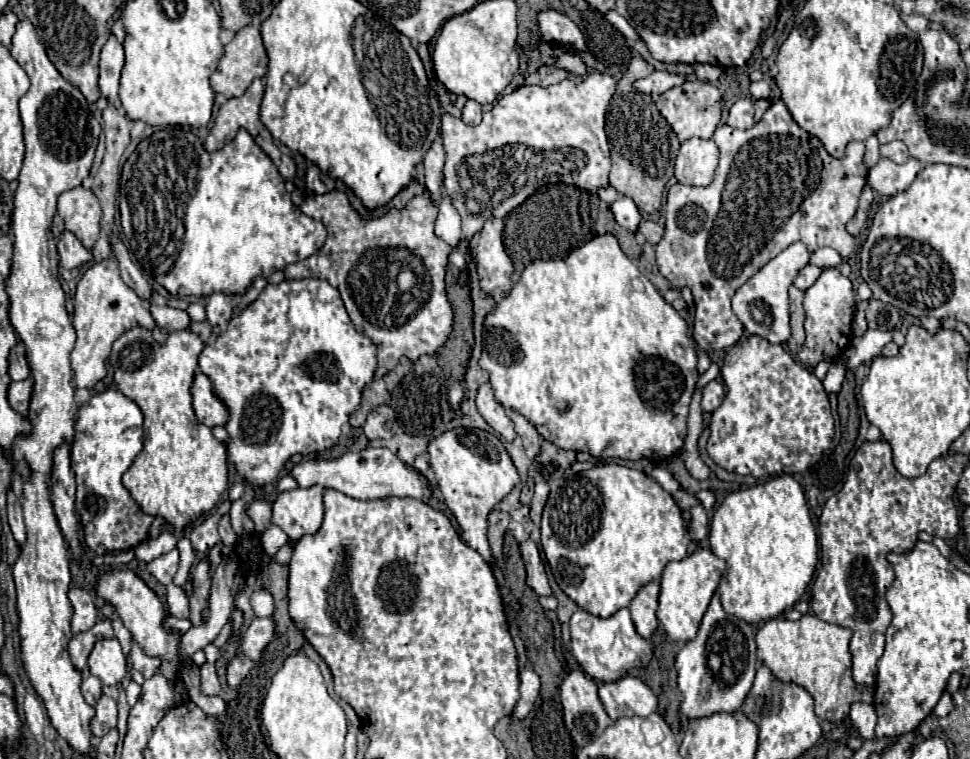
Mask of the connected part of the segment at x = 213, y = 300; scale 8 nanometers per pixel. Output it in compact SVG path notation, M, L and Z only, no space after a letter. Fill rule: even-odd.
M218 292L218 294L212 294L208 298L206 318L212 326L226 328L226 322L232 318L232 314L234 314L234 306L232 306L232 296L230 294Z

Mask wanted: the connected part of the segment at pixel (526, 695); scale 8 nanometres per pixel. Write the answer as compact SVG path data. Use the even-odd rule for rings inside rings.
M526 666L524 670L520 670L520 700L514 708L514 716L524 718L532 710L538 694L540 694L540 676Z

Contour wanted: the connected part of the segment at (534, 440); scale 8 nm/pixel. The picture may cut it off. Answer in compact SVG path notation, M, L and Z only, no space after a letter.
M508 410L508 416L510 420L514 422L514 430L516 434L522 438L524 442L524 448L526 448L526 454L530 458L534 458L540 450L540 434L536 432L536 428L520 414L520 412L514 412L514 410Z

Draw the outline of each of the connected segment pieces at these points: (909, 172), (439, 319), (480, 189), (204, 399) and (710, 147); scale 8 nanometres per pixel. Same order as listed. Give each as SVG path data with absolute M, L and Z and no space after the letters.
M882 158L876 166L870 168L868 186L884 196L894 196L894 194L906 190L906 186L910 186L910 182L914 182L918 170L920 170L920 162L908 160L906 164L894 164L894 162Z
M340 190L322 194L322 196L310 194L300 204L300 210L306 216L322 222L326 226L328 236L324 246L318 250L318 254L290 264L284 270L284 274L288 280L322 278L338 288L356 330L368 336L378 348L376 376L384 376L386 372L390 372L398 364L400 356L408 356L414 362L422 354L434 354L446 342L452 330L452 308L446 298L444 276L446 276L446 264L448 264L448 254L452 246L434 234L434 220L436 220L438 208L434 206L432 194L428 190L418 194L402 210L390 208L380 218L372 218L372 216L362 218L352 208L346 194Z
M592 72L580 84L562 80L560 84L548 88L520 86L512 94L502 96L494 108L484 114L484 120L478 126L468 126L446 114L442 118L442 142L446 150L444 190L462 216L464 236L472 238L488 218L504 218L526 200L528 192L536 192L536 188L542 184L564 182L588 192L608 188L610 150L604 120L614 88L616 80L612 76Z
M198 372L194 376L194 384L192 384L192 406L194 412L198 416L198 422L214 428L214 426L226 426L230 412L228 406L222 402L222 398L214 392L212 382L206 374Z
M686 140L674 162L674 176L680 184L708 186L718 166L718 148L712 140Z

